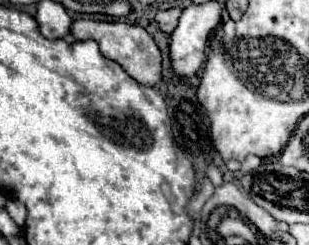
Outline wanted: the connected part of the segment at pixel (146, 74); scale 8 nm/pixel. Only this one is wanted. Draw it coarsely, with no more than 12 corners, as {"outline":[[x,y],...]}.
{"outline":[[78,19],[72,35],[94,39],[138,83],[162,81],[162,53],[140,25]]}

